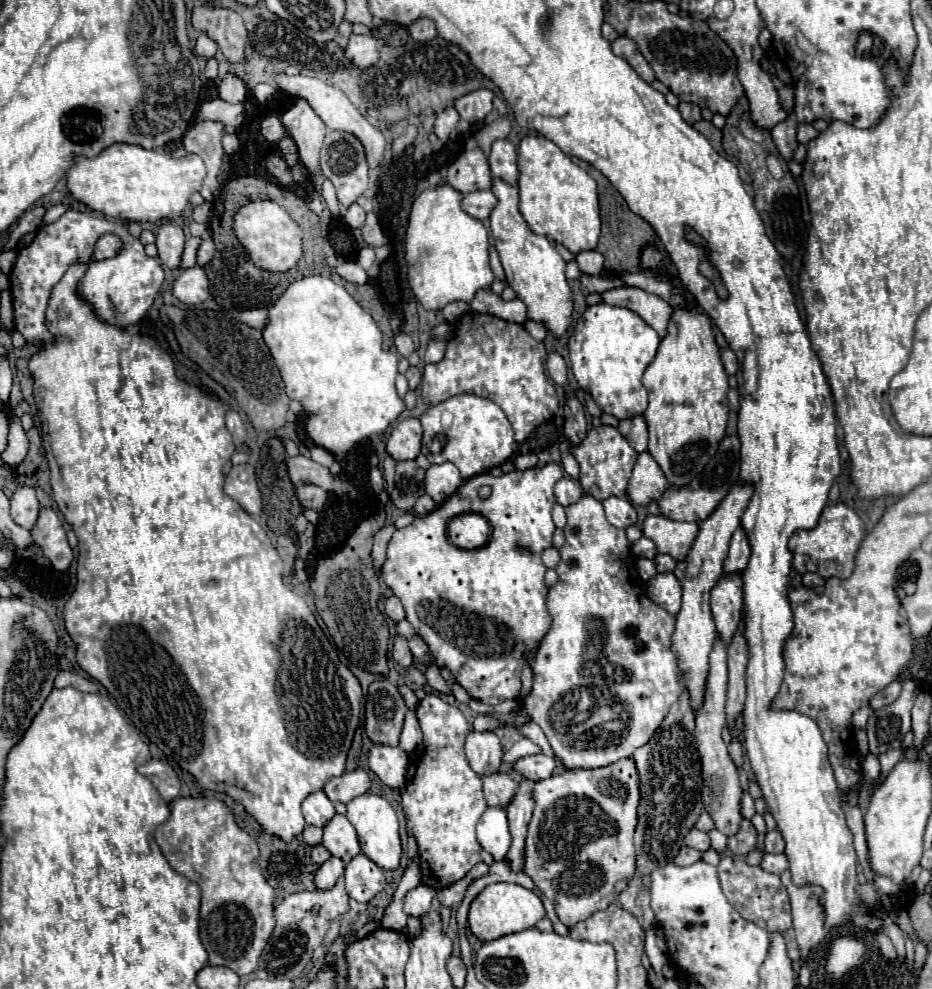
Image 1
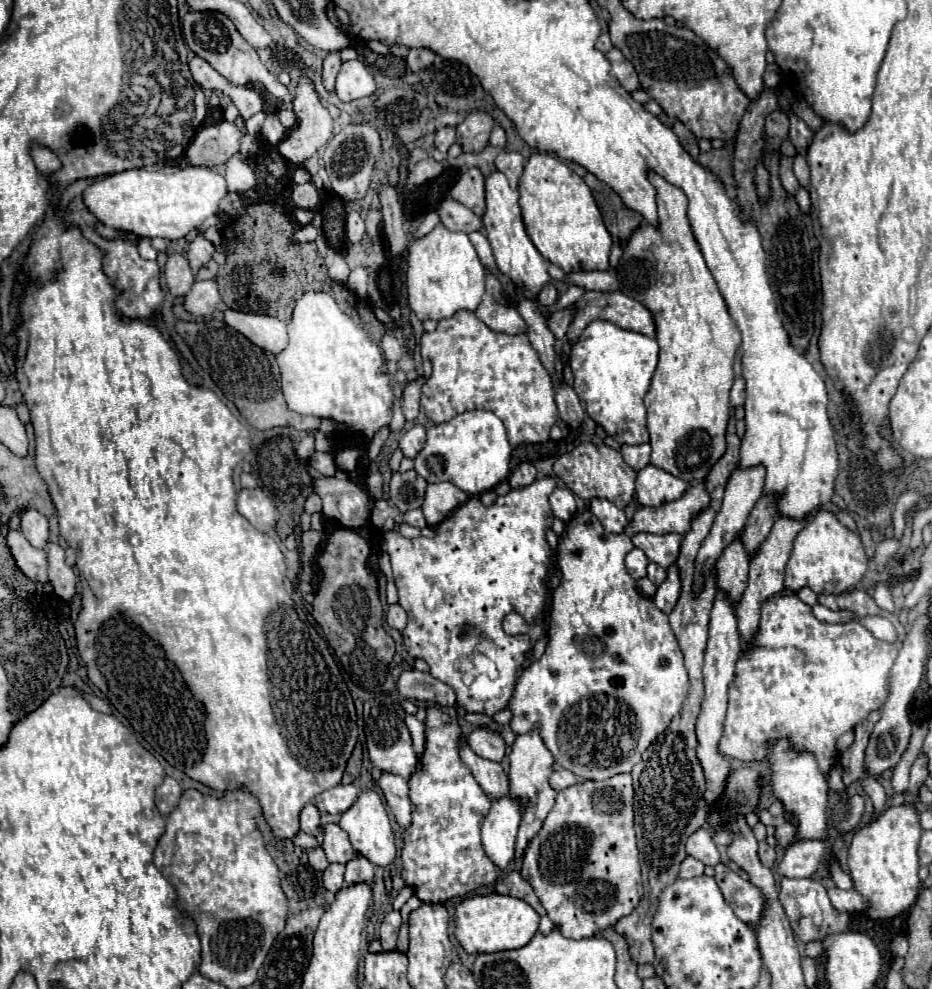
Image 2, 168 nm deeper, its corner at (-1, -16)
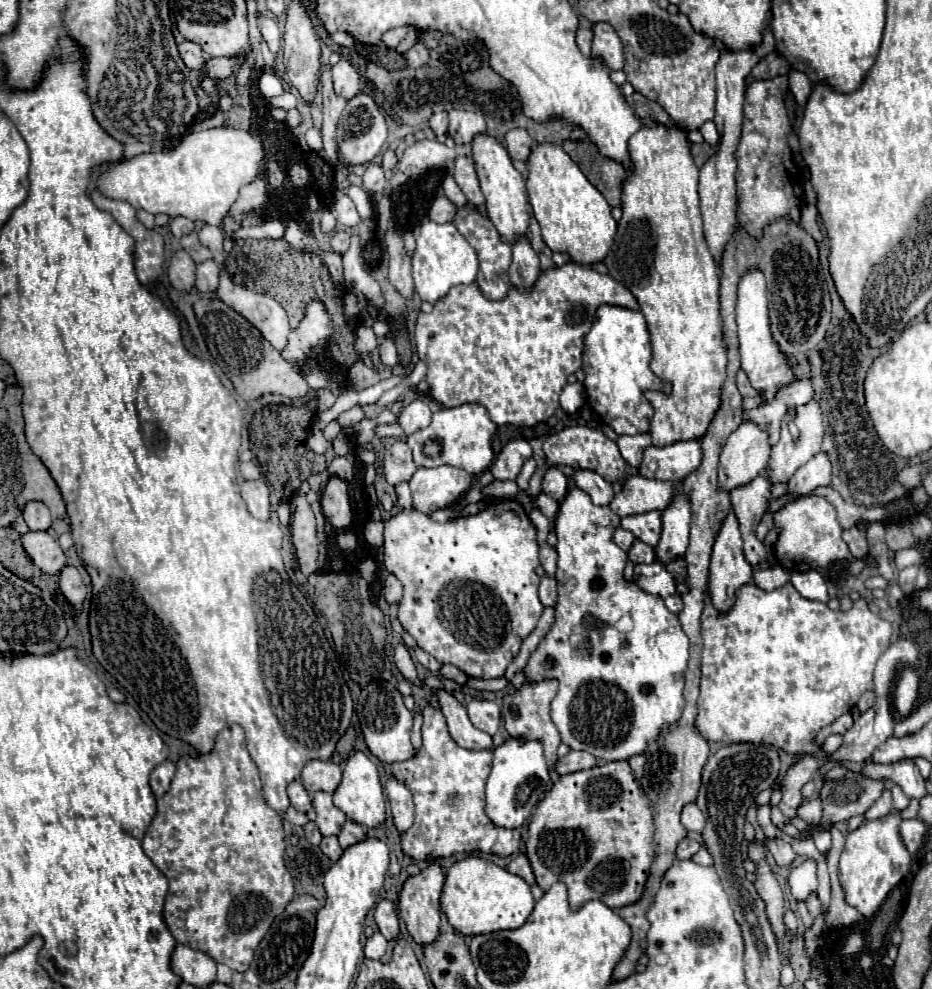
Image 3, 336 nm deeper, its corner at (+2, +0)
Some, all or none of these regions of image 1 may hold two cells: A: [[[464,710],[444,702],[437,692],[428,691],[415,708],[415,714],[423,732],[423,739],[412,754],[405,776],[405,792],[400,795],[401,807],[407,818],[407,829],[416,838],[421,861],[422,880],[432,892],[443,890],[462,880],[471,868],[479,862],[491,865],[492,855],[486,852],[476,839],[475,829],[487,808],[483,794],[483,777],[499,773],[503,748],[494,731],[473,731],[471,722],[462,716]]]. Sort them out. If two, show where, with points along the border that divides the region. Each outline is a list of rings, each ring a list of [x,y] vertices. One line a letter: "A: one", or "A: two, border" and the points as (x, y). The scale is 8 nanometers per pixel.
A: two, border (472, 730), (465, 738), (463, 744), (464, 757), (469, 767), (482, 779)

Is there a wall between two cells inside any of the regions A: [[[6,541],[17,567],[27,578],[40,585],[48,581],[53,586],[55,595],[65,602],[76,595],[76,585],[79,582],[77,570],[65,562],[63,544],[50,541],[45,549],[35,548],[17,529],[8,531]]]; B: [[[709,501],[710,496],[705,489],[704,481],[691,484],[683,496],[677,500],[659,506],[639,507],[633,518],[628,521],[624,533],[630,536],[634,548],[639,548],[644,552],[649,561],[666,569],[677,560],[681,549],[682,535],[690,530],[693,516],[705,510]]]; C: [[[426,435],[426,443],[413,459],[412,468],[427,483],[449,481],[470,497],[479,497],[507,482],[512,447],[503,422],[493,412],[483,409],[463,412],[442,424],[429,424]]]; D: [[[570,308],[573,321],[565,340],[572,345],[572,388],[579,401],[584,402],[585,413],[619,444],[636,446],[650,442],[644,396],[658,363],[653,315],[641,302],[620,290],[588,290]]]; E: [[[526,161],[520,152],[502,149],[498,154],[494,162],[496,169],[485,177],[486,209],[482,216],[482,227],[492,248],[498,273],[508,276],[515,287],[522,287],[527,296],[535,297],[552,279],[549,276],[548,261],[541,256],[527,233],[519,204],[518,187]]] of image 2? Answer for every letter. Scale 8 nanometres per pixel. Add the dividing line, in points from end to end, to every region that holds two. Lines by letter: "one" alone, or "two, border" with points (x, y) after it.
A: two, border (45, 549), (47, 565), (48, 580)
B: two, border (681, 535), (676, 532), (661, 534), (639, 532), (630, 537)
C: one
D: two, border (654, 339), (639, 331), (620, 327), (607, 319), (593, 319), (582, 330), (574, 345)
E: two, border (495, 169), (498, 169), (506, 177), (512, 187), (517, 188)

